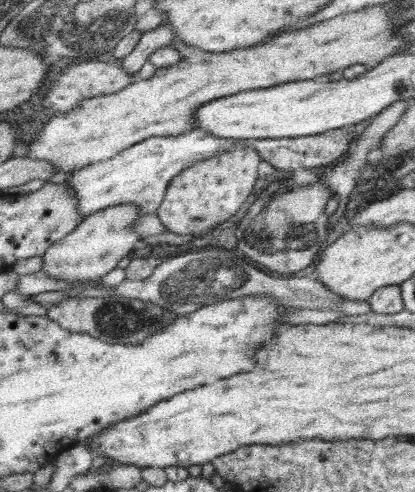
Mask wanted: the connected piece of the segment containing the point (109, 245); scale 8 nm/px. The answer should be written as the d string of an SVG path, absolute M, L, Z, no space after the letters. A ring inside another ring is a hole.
M135 205L110 206L84 218L75 230L52 244L43 257L44 273L56 279L75 281L97 281L117 267L117 262L127 257L135 248L140 236L134 231L133 223L140 218Z

